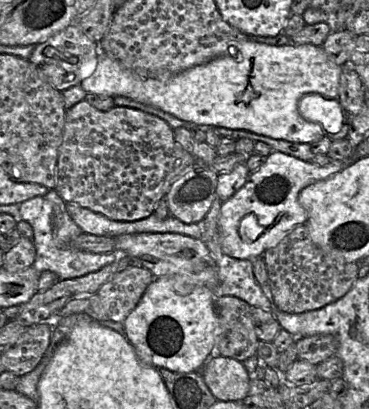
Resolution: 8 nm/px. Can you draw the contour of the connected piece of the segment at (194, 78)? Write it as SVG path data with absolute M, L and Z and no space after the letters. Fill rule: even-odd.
M242 41L230 47L227 54L205 64L158 78L142 78L100 51L94 73L82 80L80 86L87 93L127 97L195 124L242 129L274 139L310 144L327 134L322 124L301 116L299 101L308 93L339 101L341 72L342 66L331 61L322 46L272 46Z

